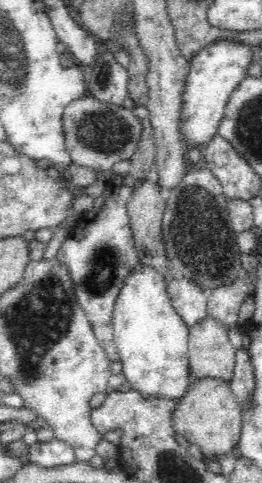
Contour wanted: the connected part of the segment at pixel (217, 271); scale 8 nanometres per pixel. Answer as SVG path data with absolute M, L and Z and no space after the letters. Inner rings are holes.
M205 165L202 168L192 168L186 171L182 182L166 194L165 213L163 214L162 236L165 253L169 256L170 264L176 275L182 276L196 283L203 290L213 290L232 284L238 276L244 276L244 269L240 263L241 250L236 241L236 232L229 225L229 210L227 196L223 193L222 183Z

